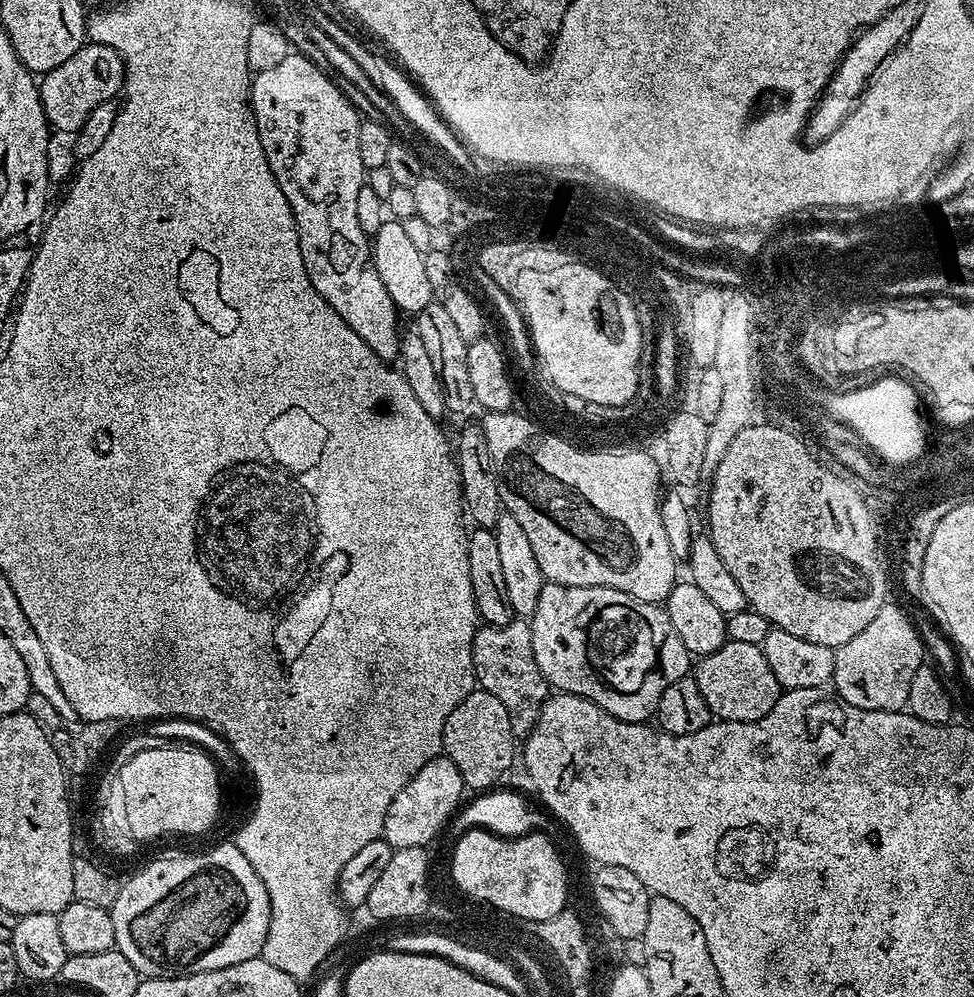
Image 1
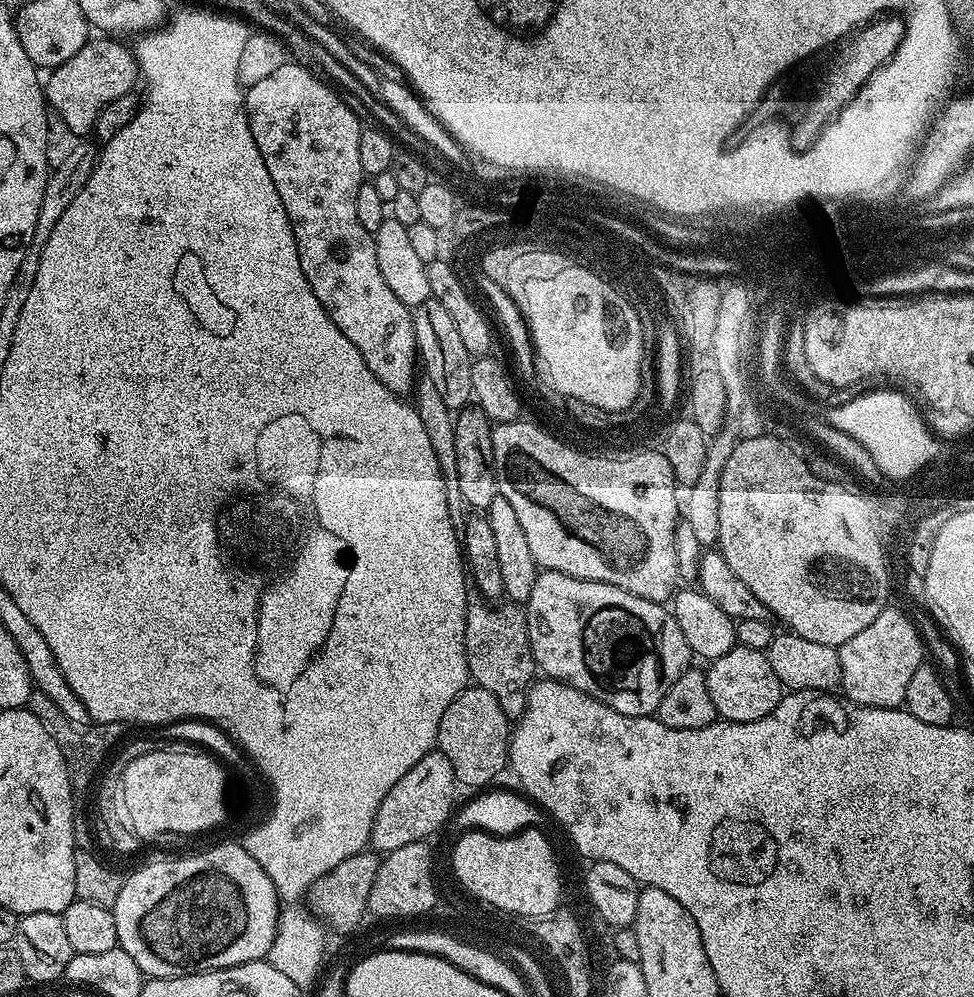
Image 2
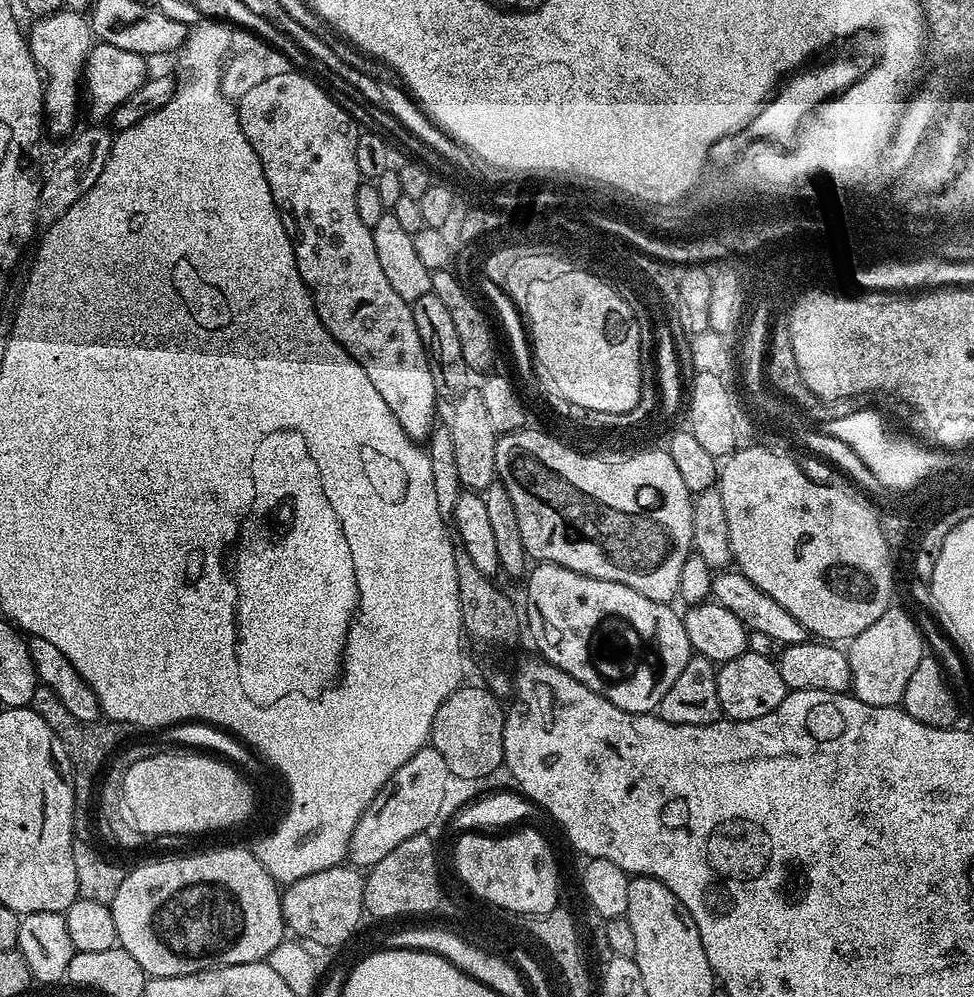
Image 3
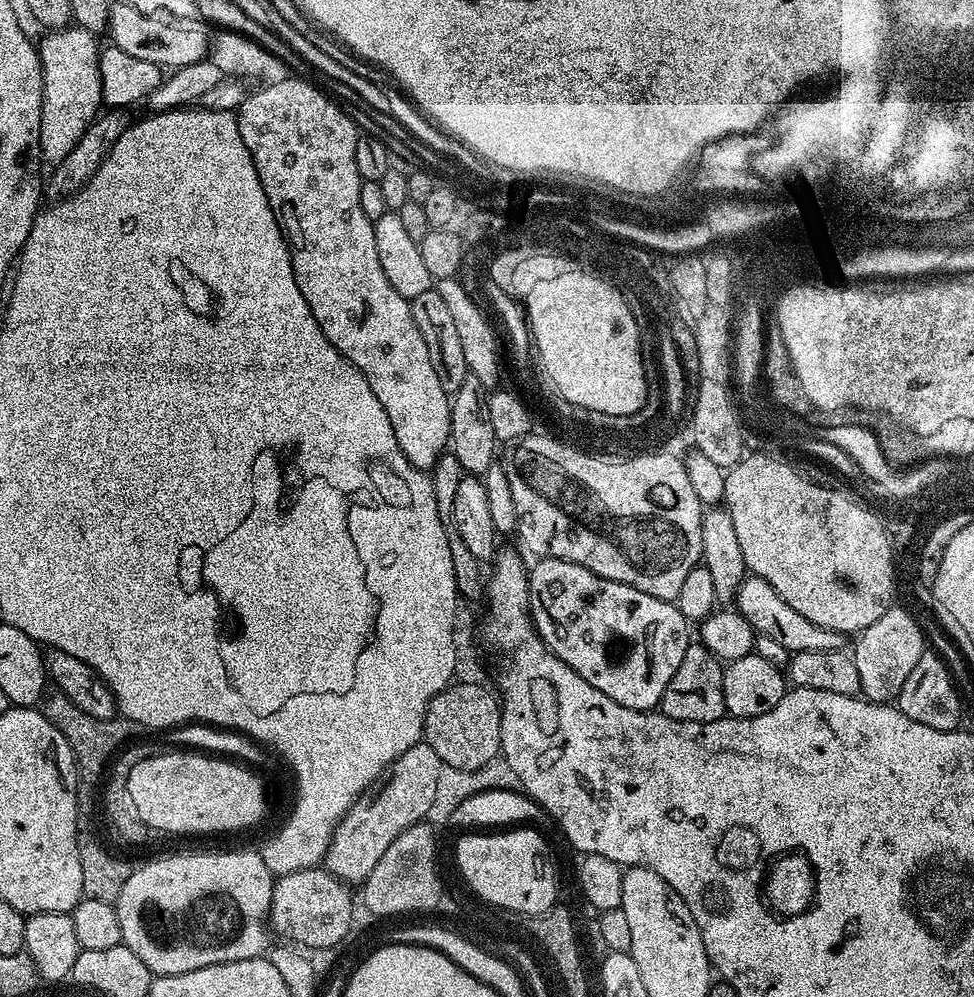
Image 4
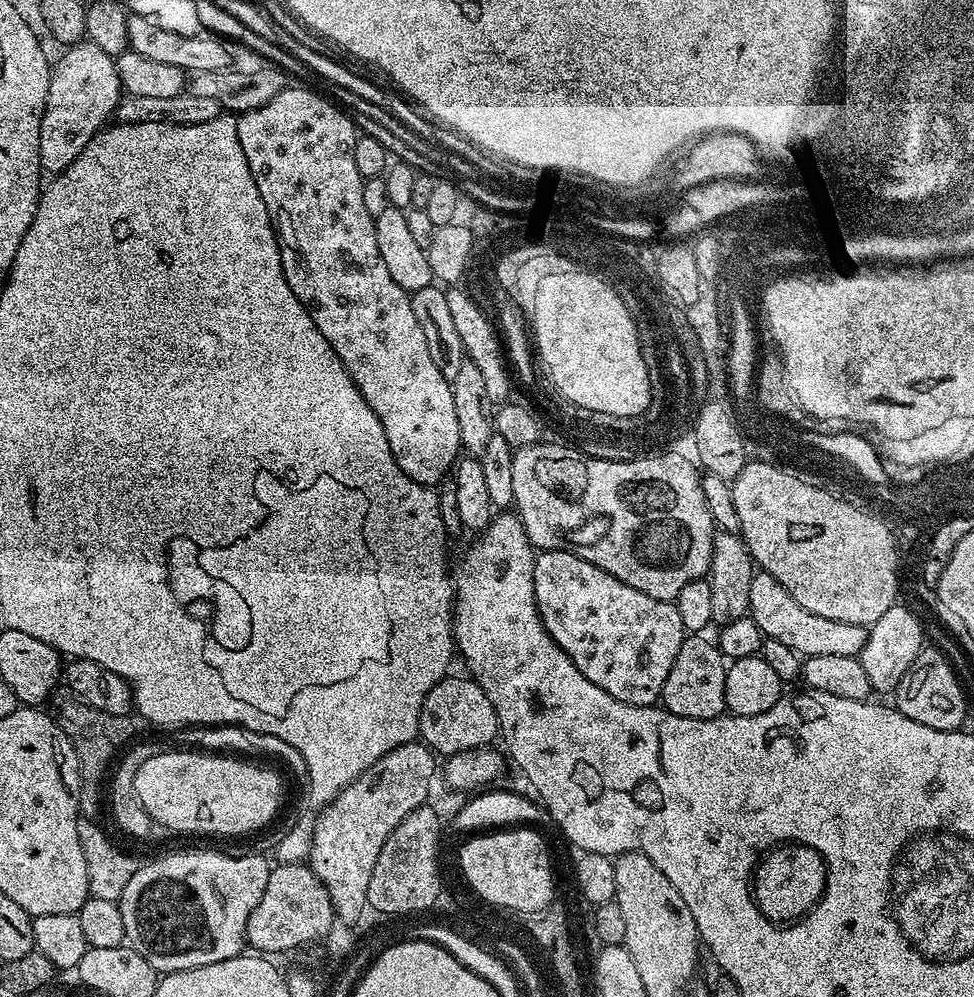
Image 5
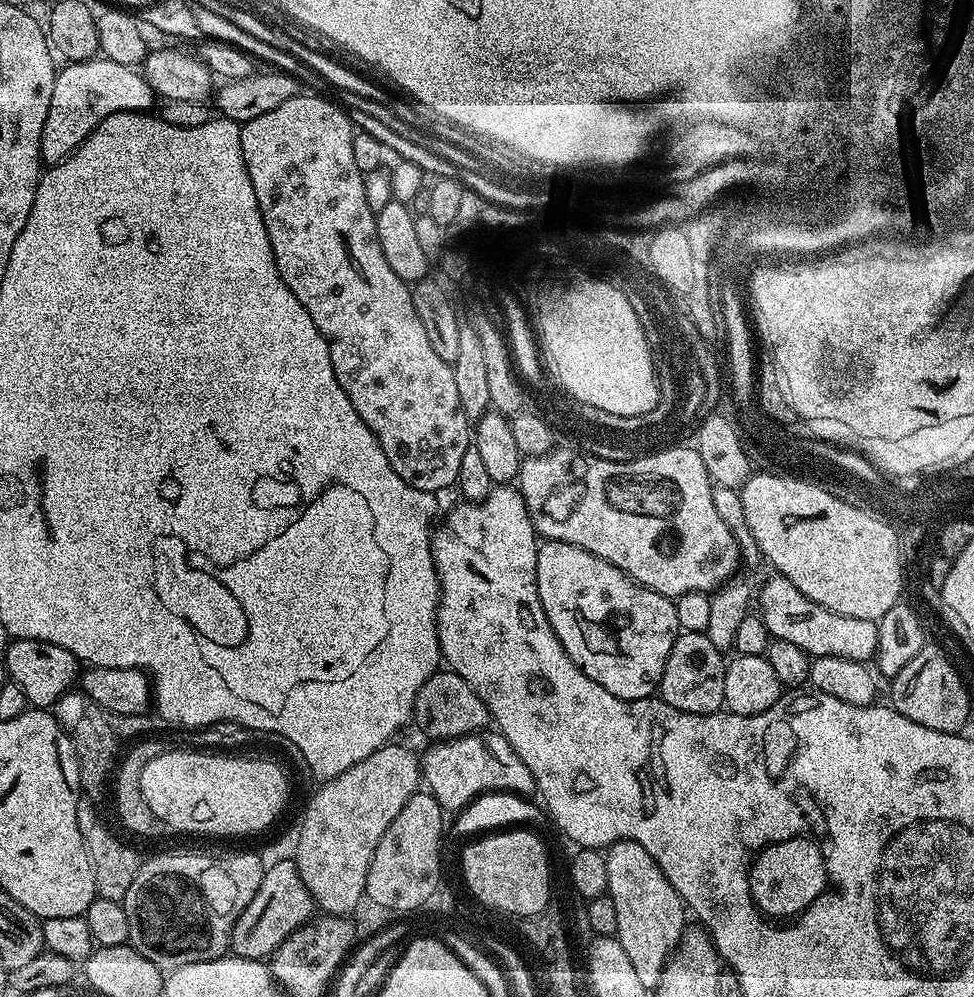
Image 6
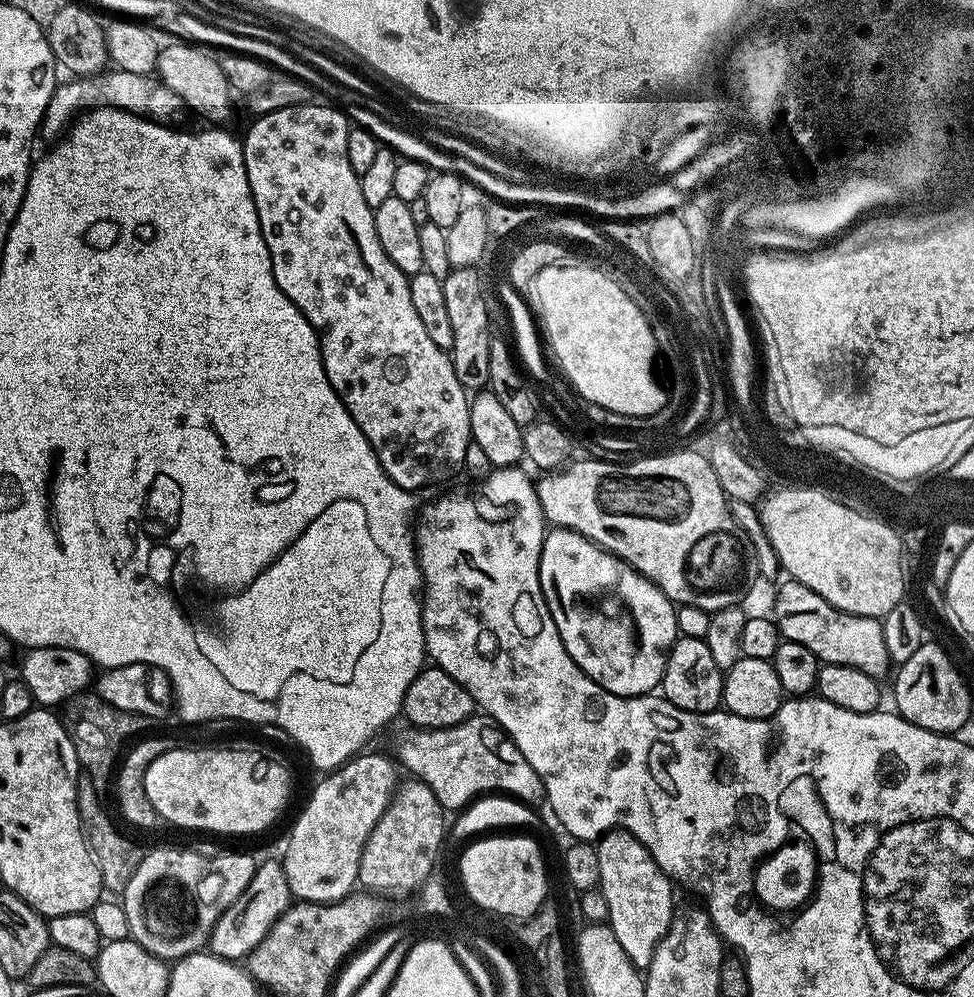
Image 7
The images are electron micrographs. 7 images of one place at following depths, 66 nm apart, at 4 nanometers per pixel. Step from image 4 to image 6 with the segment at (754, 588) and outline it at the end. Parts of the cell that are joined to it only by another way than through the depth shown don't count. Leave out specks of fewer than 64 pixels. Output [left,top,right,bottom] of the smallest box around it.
[758,574,878,661]

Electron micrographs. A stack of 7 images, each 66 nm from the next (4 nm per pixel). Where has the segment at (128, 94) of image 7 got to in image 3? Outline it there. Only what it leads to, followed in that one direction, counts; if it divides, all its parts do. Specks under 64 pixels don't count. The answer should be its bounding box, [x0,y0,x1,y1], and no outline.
[26,10,94,137]

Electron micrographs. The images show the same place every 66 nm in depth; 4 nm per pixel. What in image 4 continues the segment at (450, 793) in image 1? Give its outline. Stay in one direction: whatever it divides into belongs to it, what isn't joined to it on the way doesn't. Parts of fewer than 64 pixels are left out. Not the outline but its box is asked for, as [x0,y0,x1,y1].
[323,742,442,886]

